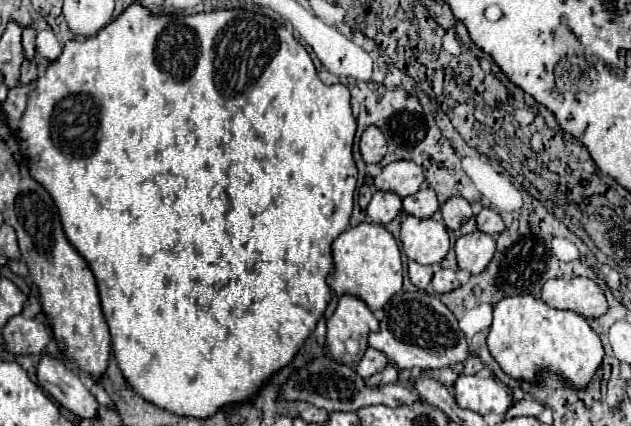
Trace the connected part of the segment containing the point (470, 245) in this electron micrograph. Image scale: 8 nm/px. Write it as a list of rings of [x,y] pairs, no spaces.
[[[483,231],[461,235],[455,243],[455,253],[459,269],[467,269],[477,275],[487,269],[487,263],[491,263],[495,255],[495,239]]]

